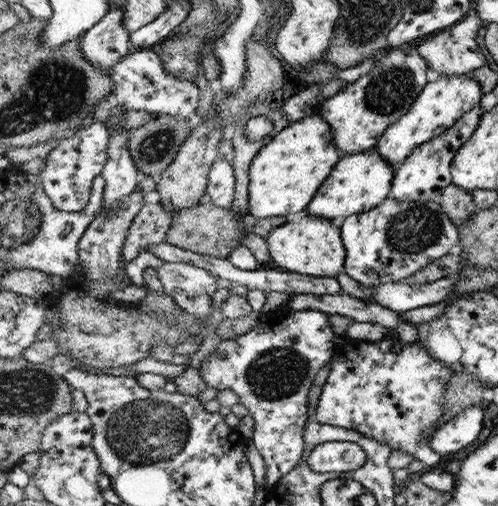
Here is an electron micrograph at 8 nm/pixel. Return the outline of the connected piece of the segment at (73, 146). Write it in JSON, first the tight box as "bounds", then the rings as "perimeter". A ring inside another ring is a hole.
{"bounds":[38,123,112,213],"perimeter":[[[96,123],[81,130],[78,135],[63,140],[48,159],[45,169],[38,175],[46,192],[54,199],[57,208],[68,213],[88,211],[96,178],[104,173],[109,163],[109,146],[112,132],[107,123]]]}

